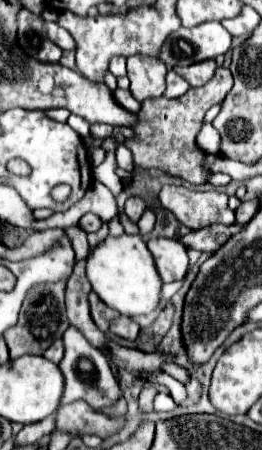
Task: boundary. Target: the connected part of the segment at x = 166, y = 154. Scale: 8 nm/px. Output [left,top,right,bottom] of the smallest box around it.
[126,68,232,184]

